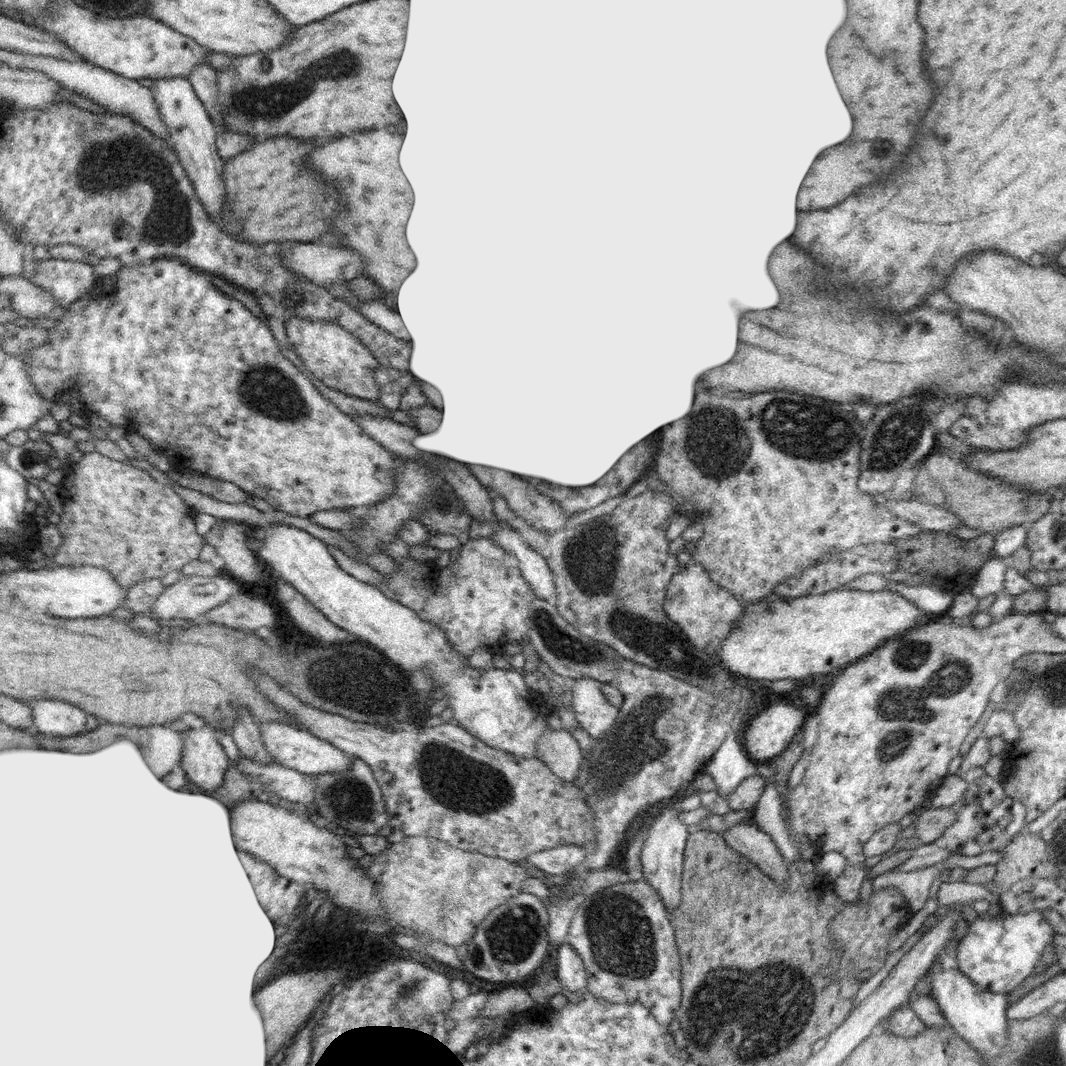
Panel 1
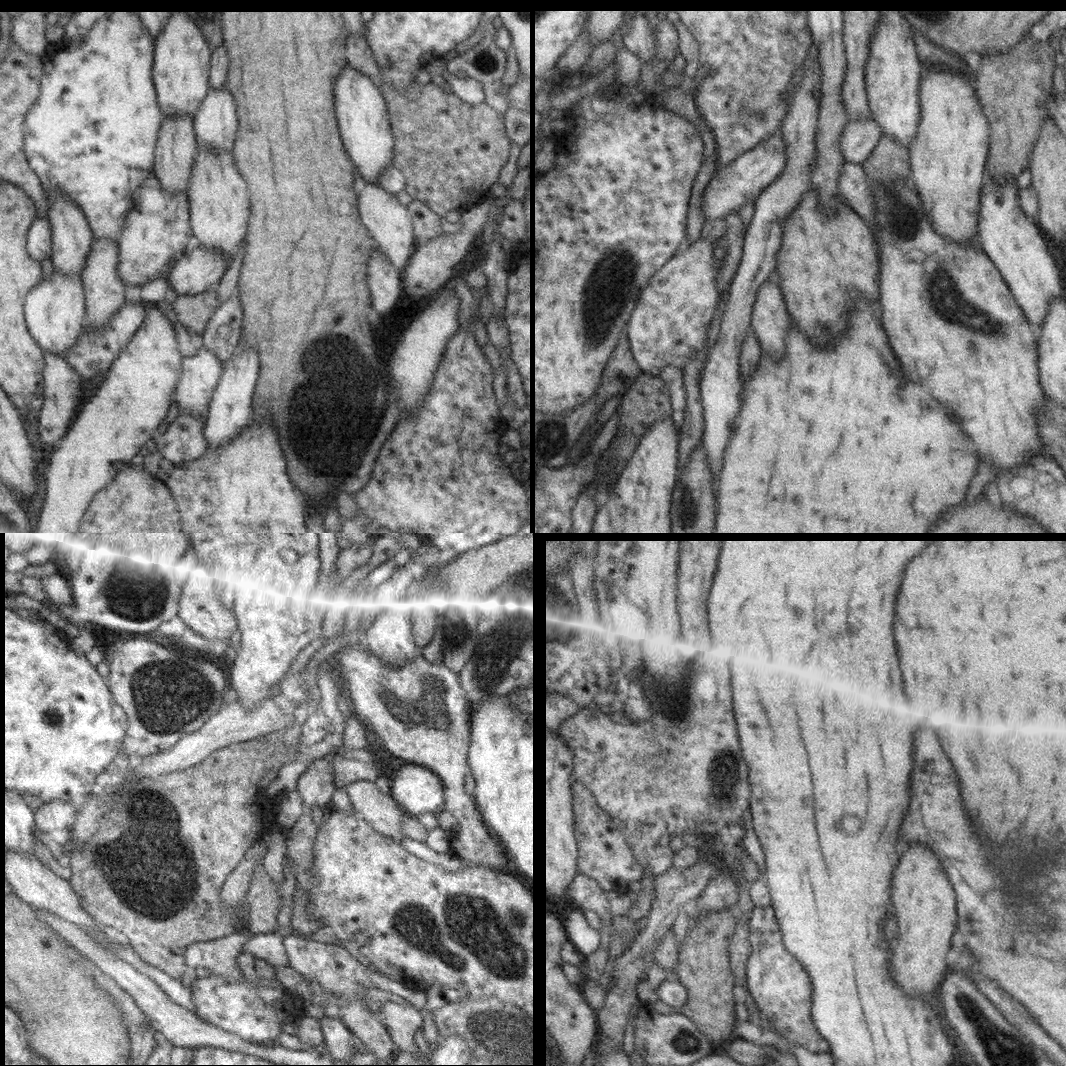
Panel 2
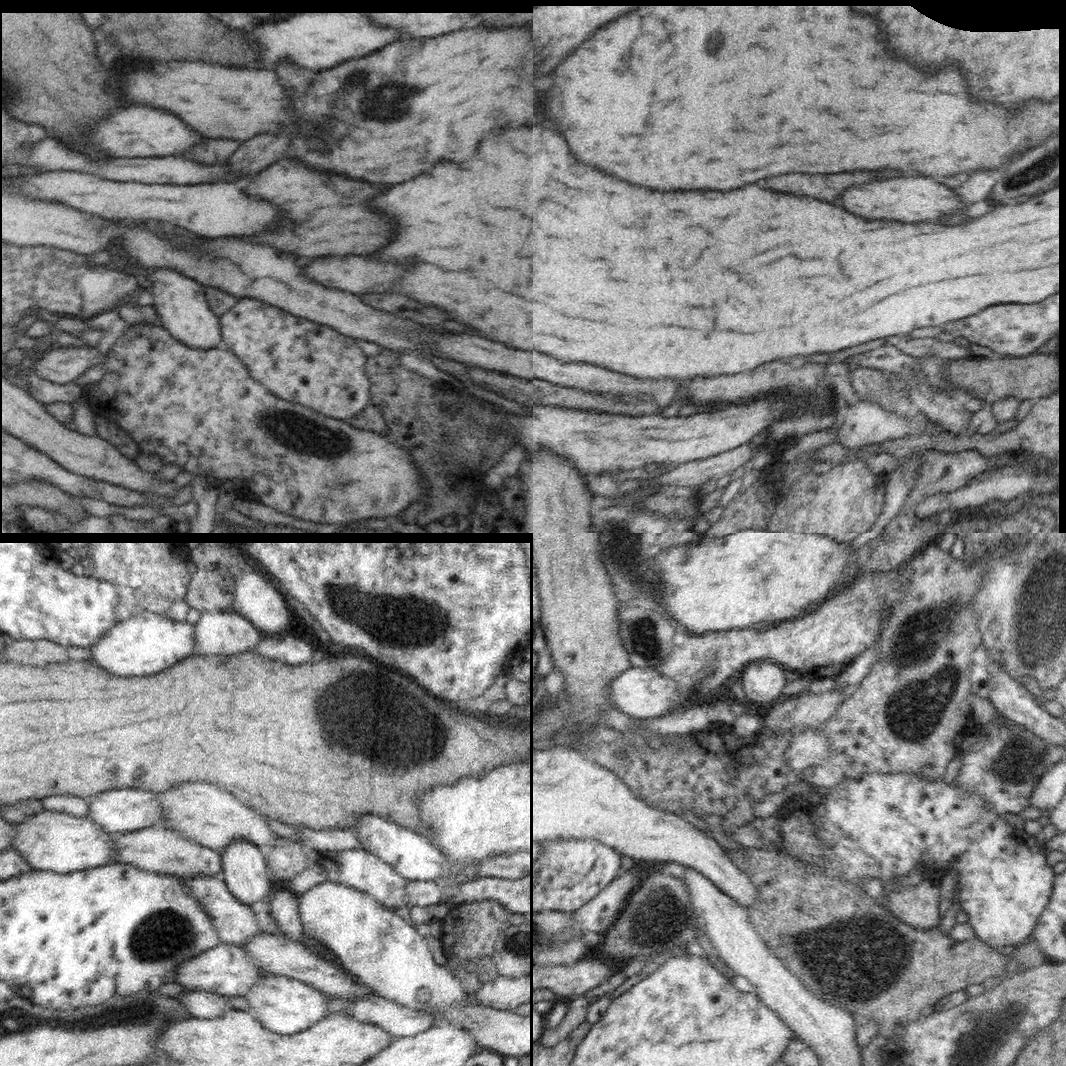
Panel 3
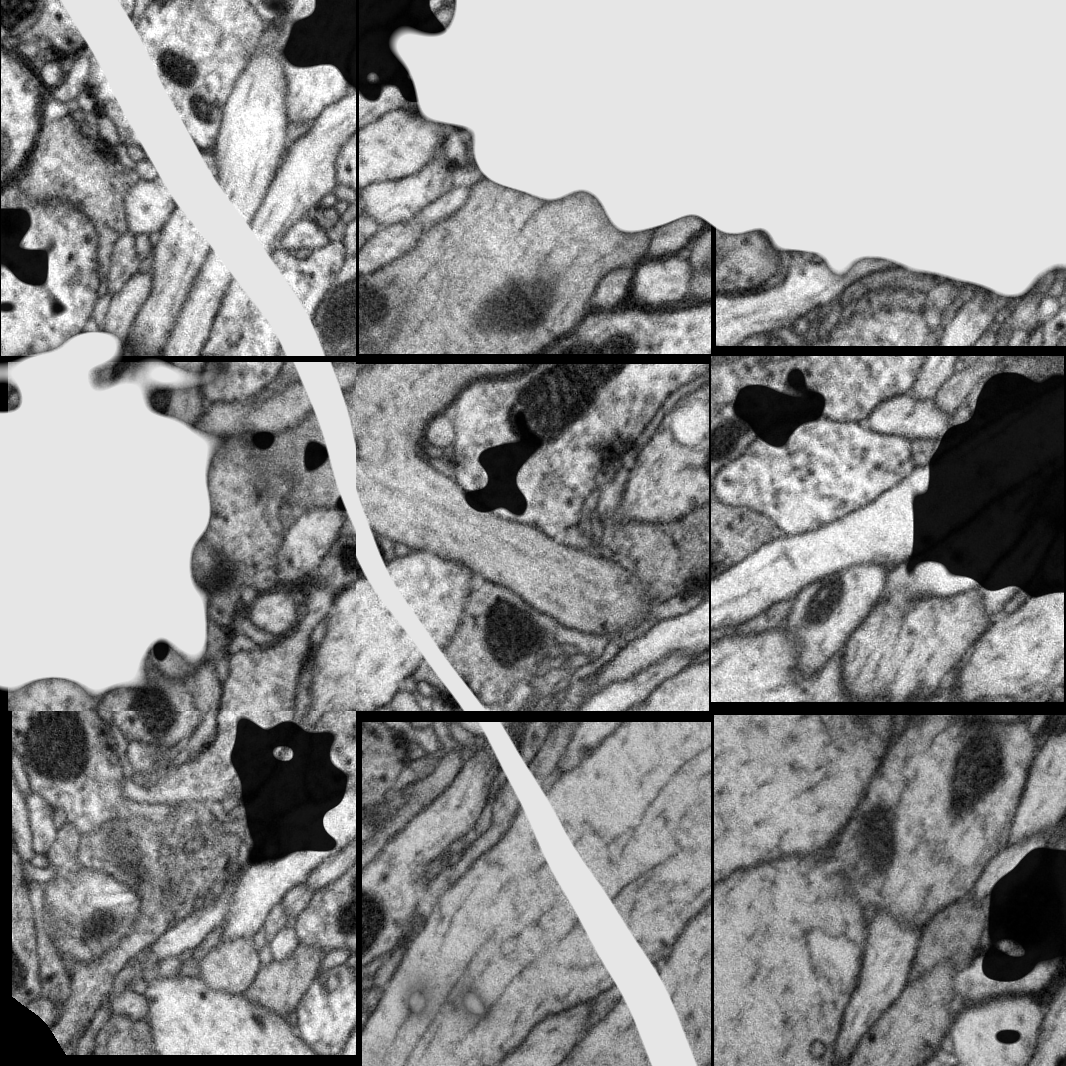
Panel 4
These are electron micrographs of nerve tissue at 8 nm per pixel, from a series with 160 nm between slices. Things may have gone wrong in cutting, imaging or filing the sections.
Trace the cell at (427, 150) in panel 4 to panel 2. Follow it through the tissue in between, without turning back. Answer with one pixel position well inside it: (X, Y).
(131, 406)

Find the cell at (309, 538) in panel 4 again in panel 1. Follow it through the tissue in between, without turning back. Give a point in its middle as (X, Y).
(595, 714)

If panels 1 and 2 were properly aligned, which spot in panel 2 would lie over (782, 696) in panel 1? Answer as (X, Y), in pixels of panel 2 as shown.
(455, 803)

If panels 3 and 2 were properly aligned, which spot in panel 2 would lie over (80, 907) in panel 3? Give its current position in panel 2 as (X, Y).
(120, 131)

